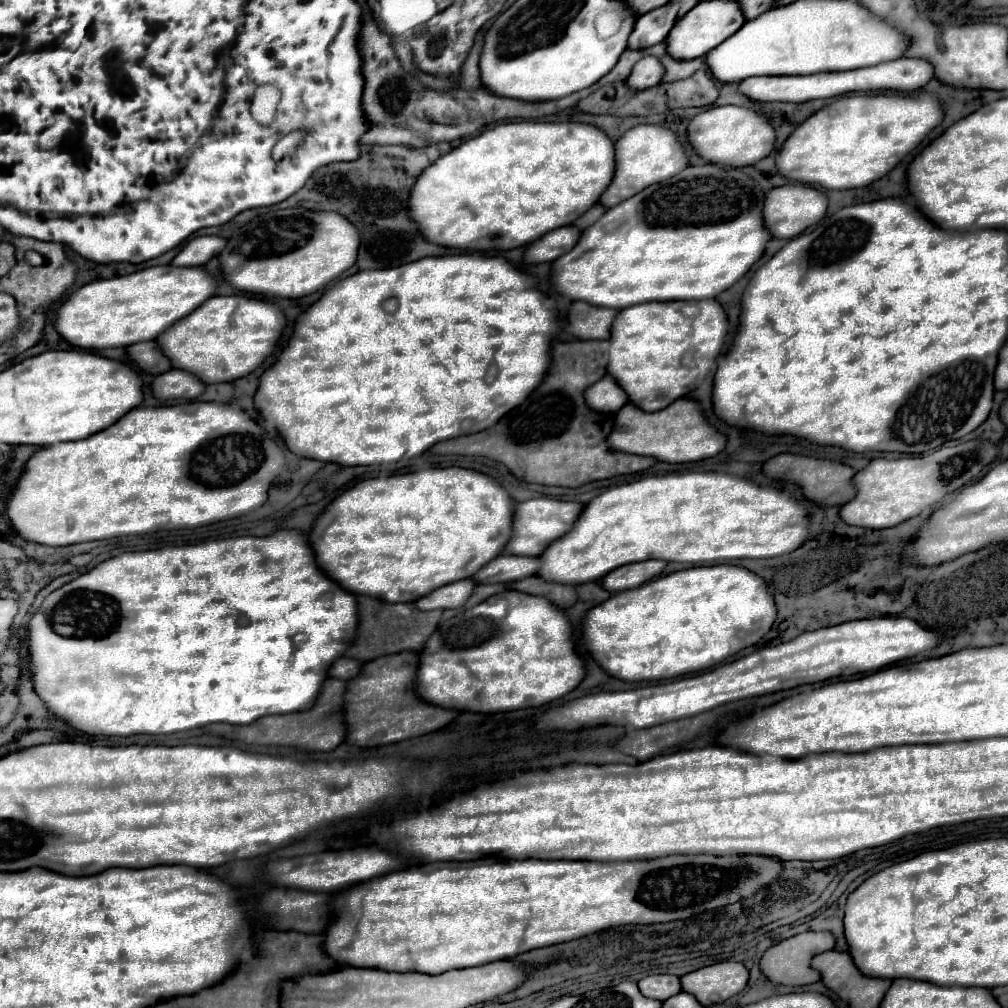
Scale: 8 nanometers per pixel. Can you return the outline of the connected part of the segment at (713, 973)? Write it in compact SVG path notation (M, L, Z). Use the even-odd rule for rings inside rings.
M719 962L681 976L681 990L693 994L701 1006L725 1002L739 994L749 980L749 972L739 962Z

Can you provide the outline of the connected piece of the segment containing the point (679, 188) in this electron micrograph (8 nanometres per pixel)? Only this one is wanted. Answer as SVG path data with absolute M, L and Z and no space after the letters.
M717 164L689 166L683 172L671 176L669 180L653 184L653 186L641 190L639 194L627 198L625 202L609 208L593 226L583 230L577 246L551 264L551 284L555 284L555 290L559 294L563 294L563 296L567 296L571 300L583 300L583 302L587 302L591 306L605 306L605 308L617 308L617 310L623 310L623 308L635 306L635 304L645 304L645 302L715 298L717 294L721 294L723 290L733 286L737 280L741 280L749 272L749 268L761 258L761 254L765 250L765 244L771 240L771 236L763 228L763 220L761 220L763 200L765 200L765 194L761 192L759 184L753 178L749 178L745 172L741 172L739 168L721 168Z

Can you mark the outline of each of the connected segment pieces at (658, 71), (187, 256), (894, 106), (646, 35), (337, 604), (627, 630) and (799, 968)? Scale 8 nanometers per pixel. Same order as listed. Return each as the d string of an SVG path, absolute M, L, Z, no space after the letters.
M645 56L635 64L625 84L631 90L643 90L643 88L653 88L655 84L661 84L661 78L663 78L663 66L657 62L657 58Z
M197 236L191 238L181 252L171 260L171 266L205 266L211 258L215 258L223 248L227 240L219 236Z
M925 92L915 94L849 94L827 104L789 134L775 156L775 168L787 180L807 184L823 190L849 190L869 186L871 182L889 174L911 150L915 150L925 136L941 122L941 102Z
M665 4L663 8L655 8L647 12L647 16L639 16L635 20L635 28L627 40L627 46L631 50L641 50L659 44L665 40L669 30L673 28L677 20L677 6Z
M281 530L275 532L267 538L255 538L255 536L241 536L241 538L223 538L223 540L205 540L199 544L191 544L191 546L163 546L157 550L145 550L145 552L125 552L119 554L115 558L109 558L101 564L97 564L93 570L77 576L75 580L63 584L61 588L53 590L49 596L45 596L45 600L41 602L39 610L31 616L29 624L27 624L27 646L29 646L29 672L31 672L31 680L33 680L33 690L35 694L43 700L45 708L57 716L59 720L67 722L71 728L81 730L85 734L105 734L105 736L127 736L127 732L131 734L173 734L173 732L183 732L183 730L193 730L193 728L201 728L213 722L225 722L225 724L253 724L255 720L269 716L269 714L291 714L291 712L303 712L307 708L311 708L319 696L321 684L327 678L327 670L329 664L333 664L333 660L341 658L345 648L349 648L353 636L355 636L355 628L357 628L357 606L355 606L355 596L351 592L345 592L341 586L337 586L333 580L329 580L315 564L315 556L311 546L307 544L305 536L299 534L297 530Z
M715 564L715 566L693 566L693 568L685 568L685 570L679 570L679 572L673 572L669 576L659 576L639 588L631 588L631 590L625 590L625 592L619 592L619 594L613 594L609 600L593 606L585 618L583 618L583 628L581 628L581 642L585 646L585 650L591 654L591 658L613 678L619 678L619 680L625 680L625 682L643 682L645 678L663 678L663 680L669 680L669 678L679 678L683 674L689 674L689 672L699 672L699 670L707 670L707 668L713 668L717 664L721 664L723 660L727 660L729 656L741 652L743 648L749 648L753 644L757 644L771 628L771 624L775 622L775 616L777 616L777 610L775 610L775 602L773 598L769 596L763 580L745 570L745 568L739 568L739 566L733 566L733 564Z
M805 932L805 934L797 934L789 940L779 942L777 946L771 946L759 962L761 972L773 982L773 984L783 984L783 986L807 986L819 980L819 972L811 968L811 958L819 952L831 950L835 944L835 938L829 932Z

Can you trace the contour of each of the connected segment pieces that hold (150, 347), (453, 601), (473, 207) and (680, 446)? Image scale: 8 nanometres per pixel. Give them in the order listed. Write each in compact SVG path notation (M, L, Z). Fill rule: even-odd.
M143 342L127 348L129 360L133 360L147 374L163 374L171 368L171 364L161 356L155 342Z
M459 580L459 584L447 584L447 588L439 588L439 592L431 592L431 596L423 596L423 600L413 602L419 610L435 610L435 608L457 608L465 604L475 588L473 580Z
M523 120L523 122L507 122L507 124L497 124L483 134L463 142L459 148L447 152L447 156L441 156L419 180L415 182L415 188L411 188L411 220L419 224L419 232L427 236L427 240L433 240L433 244L447 246L447 248L463 248L463 250L475 250L475 252L487 252L487 250L511 250L519 248L525 244L535 242L539 236L573 224L581 214L585 214L591 206L597 204L599 196L603 190L609 186L609 180L613 178L615 172L615 144L607 138L607 134L591 124L575 124L575 122L533 122L533 120Z
M679 398L671 406L655 414L647 414L635 408L633 404L625 404L615 414L615 422L607 438L607 446L611 450L619 450L625 454L651 456L661 462L683 464L683 462L705 460L705 458L719 454L725 448L725 438L713 426L709 426L707 418L703 416L703 412L693 400Z

